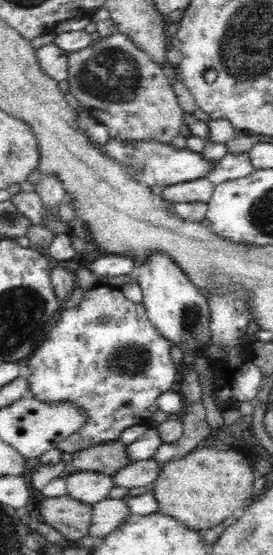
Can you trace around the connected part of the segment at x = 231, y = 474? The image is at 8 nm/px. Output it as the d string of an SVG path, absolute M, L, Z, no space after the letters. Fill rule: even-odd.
M198 445L191 453L181 459L166 461L158 471L154 483L151 485L158 501L158 511L176 519L189 529L201 531L211 529L223 522L226 517L231 517L237 509L245 509L250 503L253 494L253 479L257 475L253 466L237 450L215 446Z

